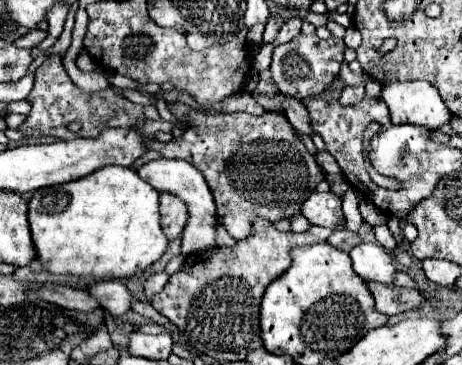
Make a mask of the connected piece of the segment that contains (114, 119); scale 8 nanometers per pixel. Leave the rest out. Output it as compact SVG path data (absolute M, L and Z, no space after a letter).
M50 54L36 70L34 88L30 90L26 100L32 104L32 110L26 114L26 120L18 128L26 138L98 138L100 132L106 128L138 128L138 122L144 118L144 108L126 100L120 88L110 86L92 96L82 94L66 74L60 54Z

